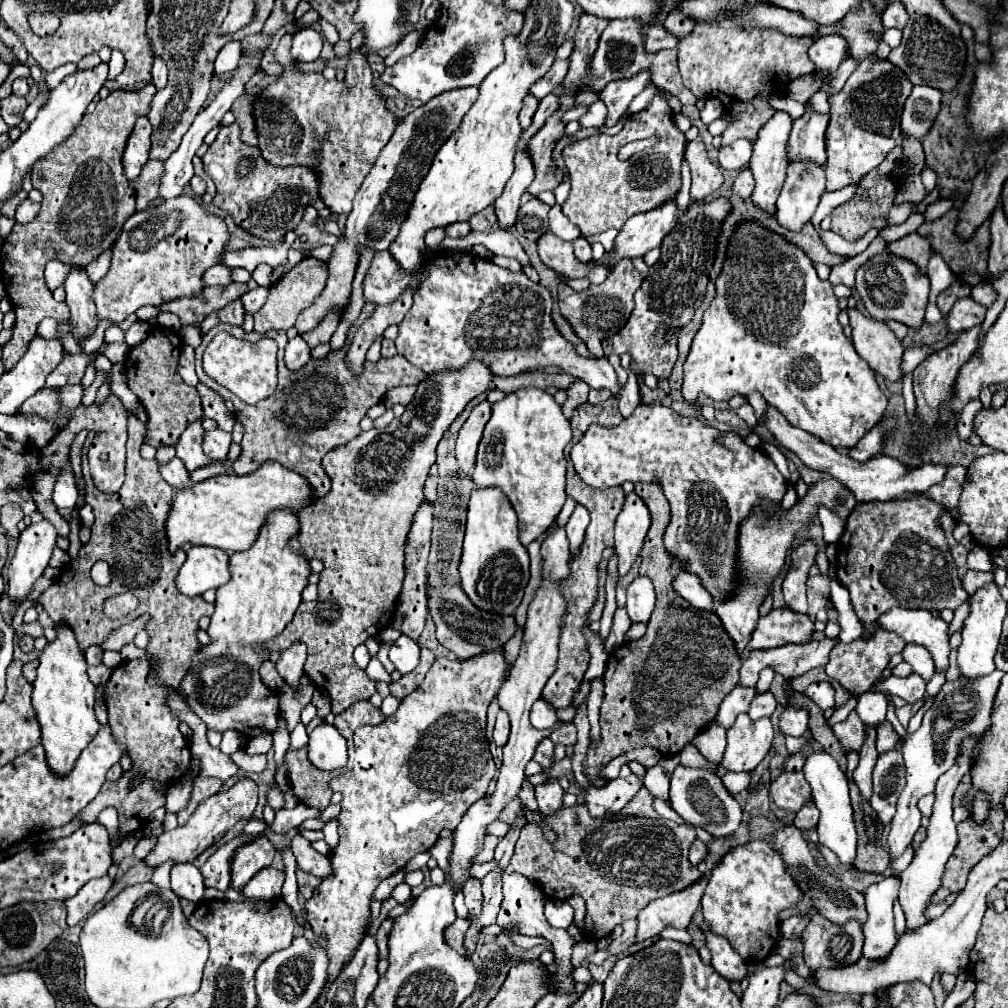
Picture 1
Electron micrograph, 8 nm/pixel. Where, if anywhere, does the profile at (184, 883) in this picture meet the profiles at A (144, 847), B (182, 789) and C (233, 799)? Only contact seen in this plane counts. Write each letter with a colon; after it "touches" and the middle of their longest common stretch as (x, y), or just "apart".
A: apart
B: apart
C: touches (183, 861)

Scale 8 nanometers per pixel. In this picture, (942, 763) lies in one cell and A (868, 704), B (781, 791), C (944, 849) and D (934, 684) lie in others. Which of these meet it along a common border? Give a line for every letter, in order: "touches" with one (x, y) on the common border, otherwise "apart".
A: touches (887, 707)
B: apart
C: touches (955, 758)
D: touches (941, 688)

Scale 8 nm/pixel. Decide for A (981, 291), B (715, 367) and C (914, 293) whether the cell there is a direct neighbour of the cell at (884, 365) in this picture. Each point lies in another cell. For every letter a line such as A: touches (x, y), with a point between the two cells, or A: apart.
A: apart
B: touches (863, 358)
C: touches (875, 318)

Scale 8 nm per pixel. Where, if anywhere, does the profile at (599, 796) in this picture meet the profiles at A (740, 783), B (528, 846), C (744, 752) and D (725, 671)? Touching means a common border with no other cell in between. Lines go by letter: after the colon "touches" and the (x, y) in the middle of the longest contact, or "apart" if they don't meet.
A: apart
B: touches (607, 812)
C: apart
D: touches (600, 786)

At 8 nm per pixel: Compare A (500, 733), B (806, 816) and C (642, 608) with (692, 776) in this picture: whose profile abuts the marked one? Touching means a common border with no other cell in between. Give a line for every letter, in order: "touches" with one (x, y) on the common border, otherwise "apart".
A: apart
B: apart
C: apart

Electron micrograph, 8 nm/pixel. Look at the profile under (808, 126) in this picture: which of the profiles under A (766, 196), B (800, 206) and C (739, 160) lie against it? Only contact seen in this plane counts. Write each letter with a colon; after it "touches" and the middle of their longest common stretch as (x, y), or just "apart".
A: touches (787, 142)
B: touches (808, 160)
C: apart

